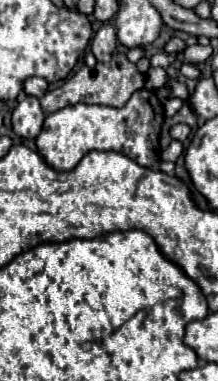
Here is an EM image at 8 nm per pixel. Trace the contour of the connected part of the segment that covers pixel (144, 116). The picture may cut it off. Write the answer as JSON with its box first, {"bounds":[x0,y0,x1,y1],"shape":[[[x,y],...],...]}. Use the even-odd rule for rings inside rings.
{"bounds":[36,90,164,170],"shape":[[[138,90],[122,108],[102,104],[74,104],[52,112],[44,120],[44,128],[36,138],[38,154],[54,170],[72,170],[92,150],[114,150],[136,160],[144,168],[160,164],[160,128],[164,122],[164,106],[154,90]],[[154,122],[154,126],[152,126]],[[128,124],[136,124],[130,130]]]}

